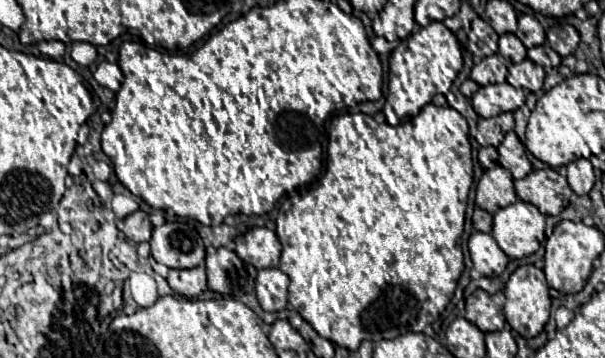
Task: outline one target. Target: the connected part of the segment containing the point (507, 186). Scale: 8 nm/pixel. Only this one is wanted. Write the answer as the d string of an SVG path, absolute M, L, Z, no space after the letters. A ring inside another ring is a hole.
M497 165L483 173L483 177L477 183L477 197L475 197L475 203L481 209L495 213L497 209L507 207L515 201L517 193L513 187L513 177L505 167Z

